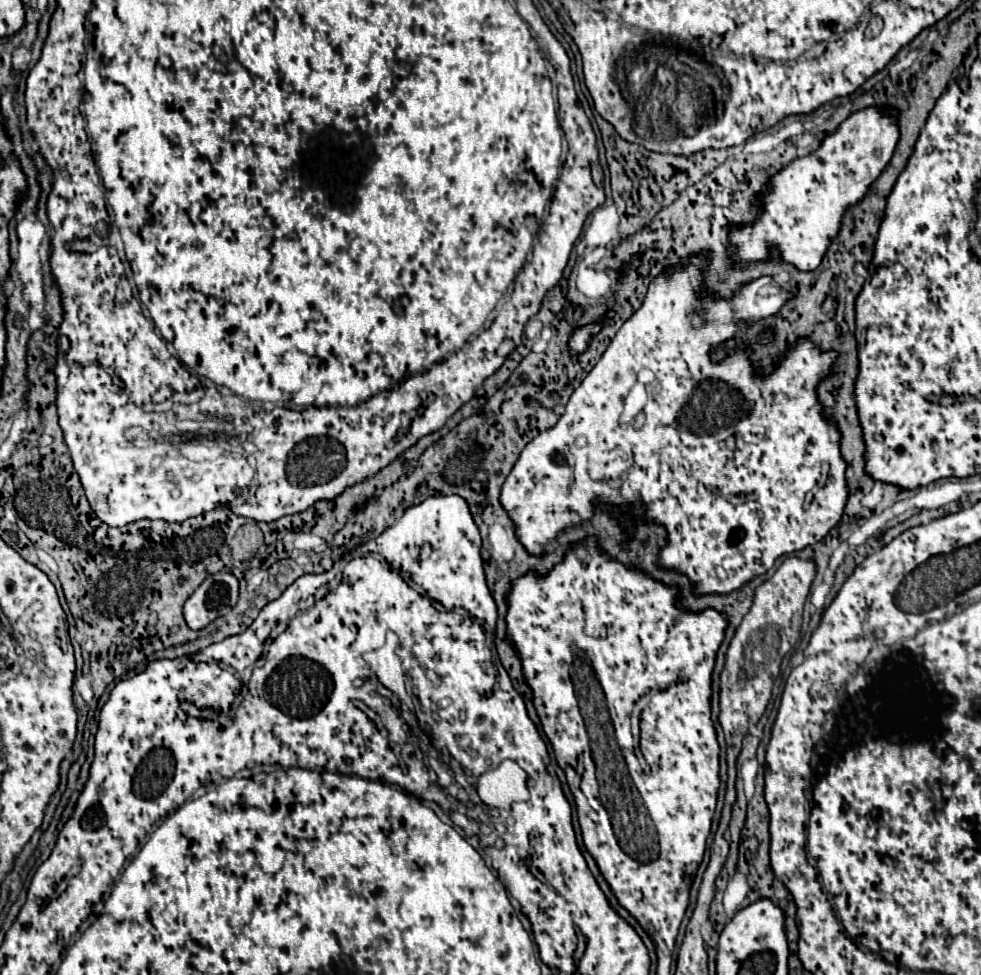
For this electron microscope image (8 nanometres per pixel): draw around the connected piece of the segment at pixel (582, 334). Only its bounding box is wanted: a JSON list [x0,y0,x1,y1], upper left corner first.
[569,324,601,354]

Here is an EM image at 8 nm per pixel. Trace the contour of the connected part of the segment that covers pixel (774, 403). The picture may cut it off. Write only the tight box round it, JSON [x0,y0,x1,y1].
[501,252,849,594]

